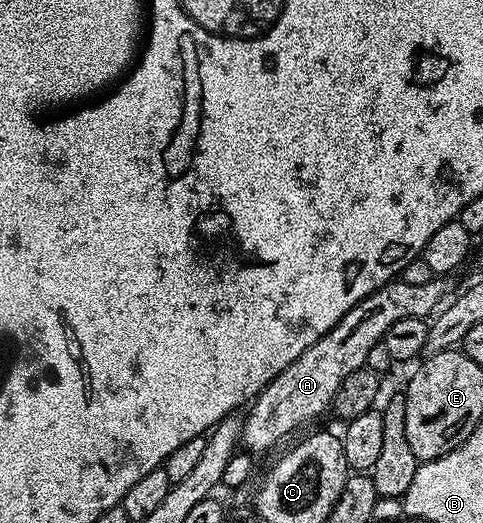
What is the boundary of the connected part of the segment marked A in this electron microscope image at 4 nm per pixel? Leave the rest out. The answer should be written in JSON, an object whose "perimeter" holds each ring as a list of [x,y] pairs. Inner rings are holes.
{"perimeter":[[[396,279],[388,281],[386,285],[357,302],[324,337],[317,339],[317,343],[313,343],[309,351],[289,363],[289,367],[285,367],[285,371],[281,371],[281,375],[272,379],[258,397],[250,402],[246,410],[247,417],[242,418],[242,444],[252,454],[258,455],[273,448],[278,441],[285,440],[306,421],[328,412],[331,409],[331,400],[337,395],[337,387],[341,387],[345,375],[353,375],[353,371],[366,366],[369,347],[380,344],[389,327],[397,323],[397,319],[427,319],[440,308],[444,300],[442,297],[447,293],[447,285],[443,281],[446,280],[433,279],[429,283],[414,285]]]}

